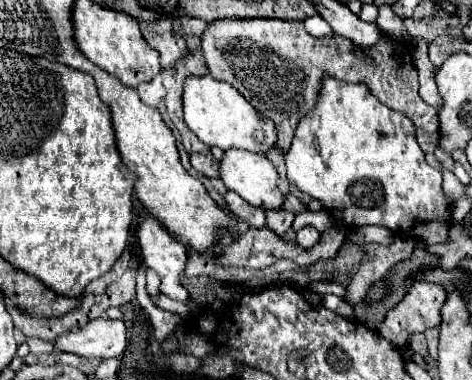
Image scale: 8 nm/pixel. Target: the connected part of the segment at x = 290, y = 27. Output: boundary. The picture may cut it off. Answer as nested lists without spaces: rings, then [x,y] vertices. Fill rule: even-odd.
[[[217,19],[203,33],[203,55],[215,79],[231,83],[261,115],[275,123],[277,143],[273,149],[281,155],[289,151],[301,117],[315,107],[325,75],[345,83],[365,83],[383,105],[407,115],[415,125],[423,153],[433,153],[439,143],[437,111],[419,97],[419,73],[409,41],[381,35],[373,47],[361,47],[341,35],[313,37],[305,31],[303,21]],[[357,51],[369,61],[363,61]]]

